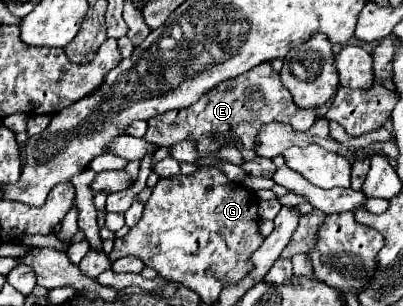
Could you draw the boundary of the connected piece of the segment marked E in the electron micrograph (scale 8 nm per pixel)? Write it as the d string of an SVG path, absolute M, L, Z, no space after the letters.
M263 62L251 72L243 76L235 76L235 80L225 80L219 88L205 92L195 104L183 110L159 114L147 122L147 134L143 136L147 142L155 146L171 146L183 138L197 138L199 156L215 154L223 144L233 144L233 140L241 140L245 150L255 148L255 134L267 122L283 122L291 124L295 130L307 130L319 118L317 110L301 110L293 104L291 94L283 88L283 82L277 72L273 72L269 62Z

